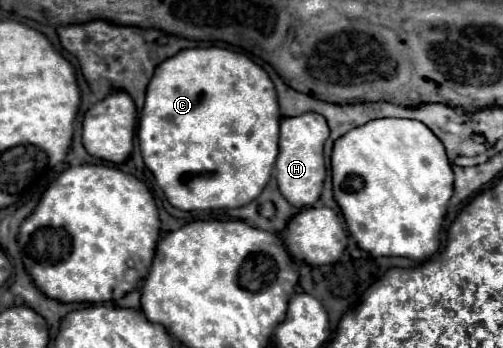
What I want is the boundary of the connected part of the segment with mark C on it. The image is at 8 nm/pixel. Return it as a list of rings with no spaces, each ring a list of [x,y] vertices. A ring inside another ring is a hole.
[[[189,48],[155,68],[139,115],[137,138],[143,162],[153,172],[169,204],[187,212],[241,208],[255,200],[271,178],[279,152],[279,120],[277,92],[261,66],[227,48]]]

